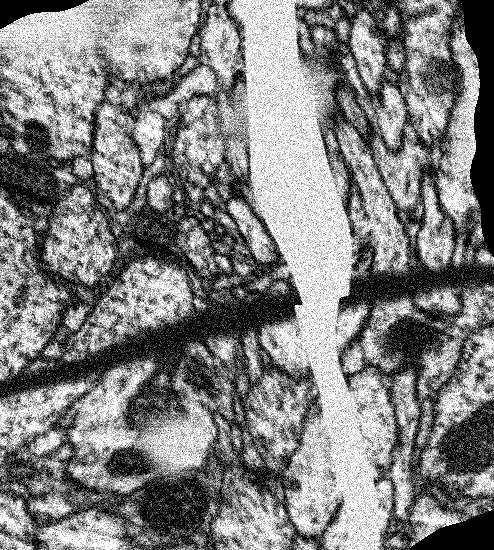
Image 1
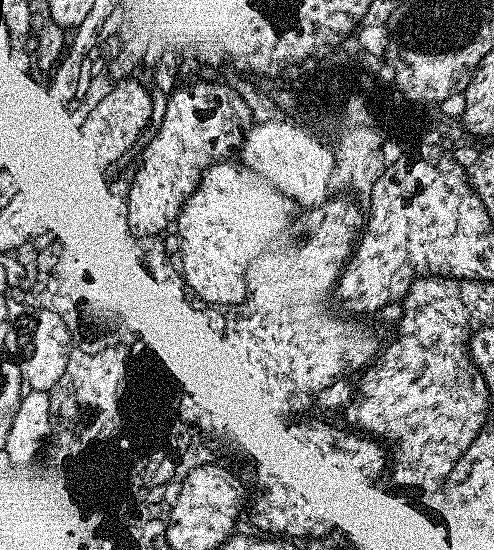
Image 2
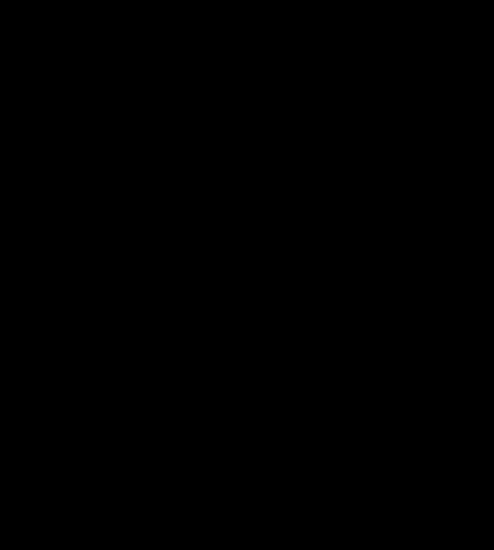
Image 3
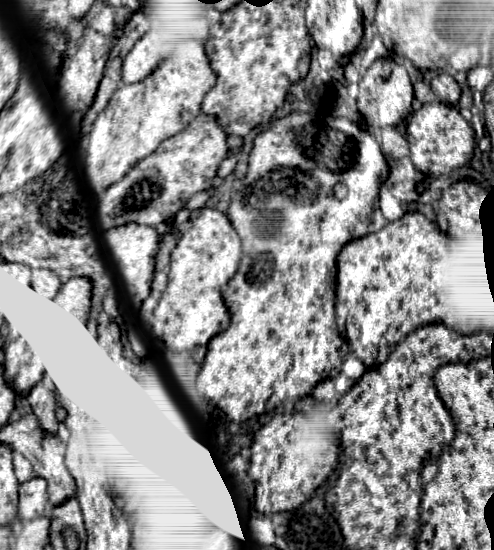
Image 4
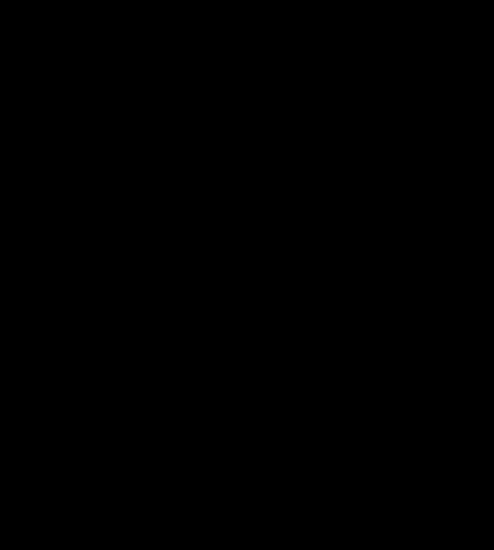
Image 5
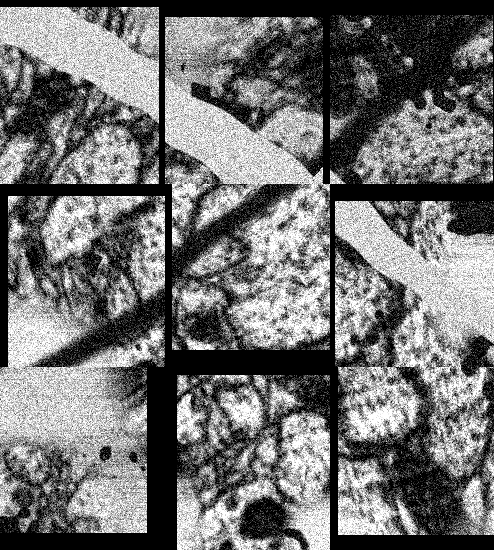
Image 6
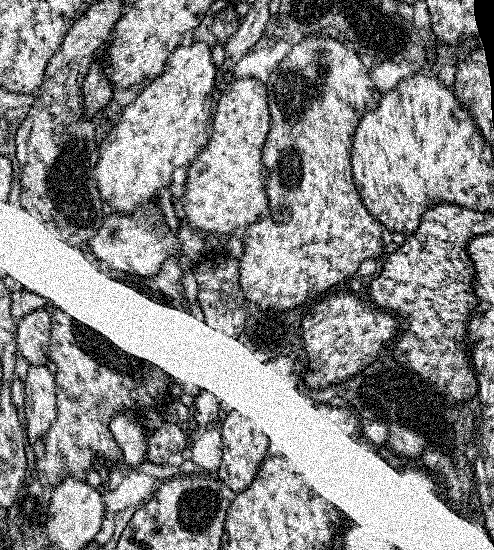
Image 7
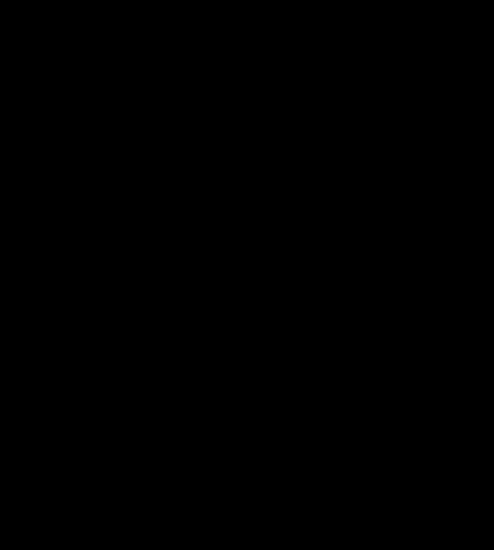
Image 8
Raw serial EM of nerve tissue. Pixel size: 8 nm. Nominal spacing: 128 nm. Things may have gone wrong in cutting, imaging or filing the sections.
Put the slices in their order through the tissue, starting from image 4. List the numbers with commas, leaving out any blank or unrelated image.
4, 1, 7, 6, 2

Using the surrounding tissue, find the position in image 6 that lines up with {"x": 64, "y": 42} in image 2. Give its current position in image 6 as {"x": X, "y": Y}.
{"x": 29, "y": 91}

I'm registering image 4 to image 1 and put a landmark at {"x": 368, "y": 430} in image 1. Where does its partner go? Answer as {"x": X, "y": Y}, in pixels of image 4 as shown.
{"x": 118, "y": 137}

